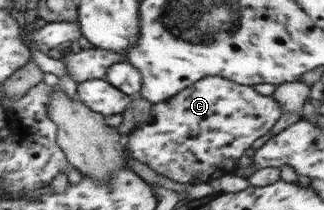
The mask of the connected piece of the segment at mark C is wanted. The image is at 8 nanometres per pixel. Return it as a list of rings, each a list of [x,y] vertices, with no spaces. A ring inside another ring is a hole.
[[[209,75],[192,83],[166,101],[154,103],[151,120],[141,122],[130,132],[124,146],[129,154],[158,173],[178,183],[211,183],[226,174],[235,173],[252,151],[252,143],[266,135],[282,115],[272,96],[259,94],[253,86],[240,85],[219,75]]]

